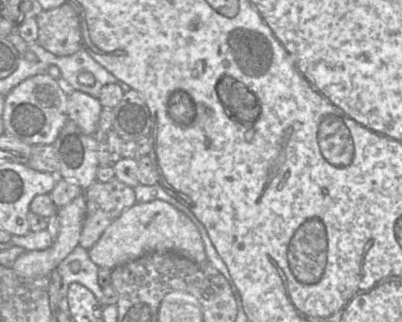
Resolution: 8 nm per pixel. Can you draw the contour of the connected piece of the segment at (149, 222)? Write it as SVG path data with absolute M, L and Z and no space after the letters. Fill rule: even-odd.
M161 200L137 202L126 209L88 249L91 261L104 269L114 269L154 252L174 252L196 263L208 263L197 226L181 211Z

